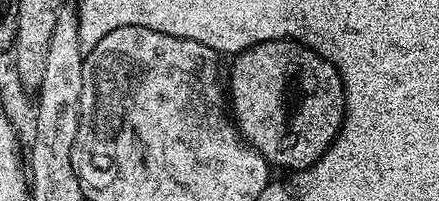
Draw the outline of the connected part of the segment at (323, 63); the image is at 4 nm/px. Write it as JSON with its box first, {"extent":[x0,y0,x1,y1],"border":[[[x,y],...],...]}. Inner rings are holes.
{"extent":[226,40,344,170],"border":[[[271,40],[270,42],[262,42],[261,44],[251,44],[245,52],[235,53],[233,64],[230,64],[230,75],[226,80],[226,92],[230,97],[230,115],[236,121],[236,129],[240,131],[244,141],[247,142],[252,149],[258,154],[262,154],[269,165],[280,168],[292,168],[291,170],[299,170],[309,168],[314,162],[318,162],[318,158],[322,158],[322,154],[334,142],[334,138],[340,132],[340,127],[344,121],[344,87],[342,86],[342,78],[338,74],[336,67],[326,58],[322,58],[313,48],[307,48],[305,44],[300,44],[297,40]]]}

